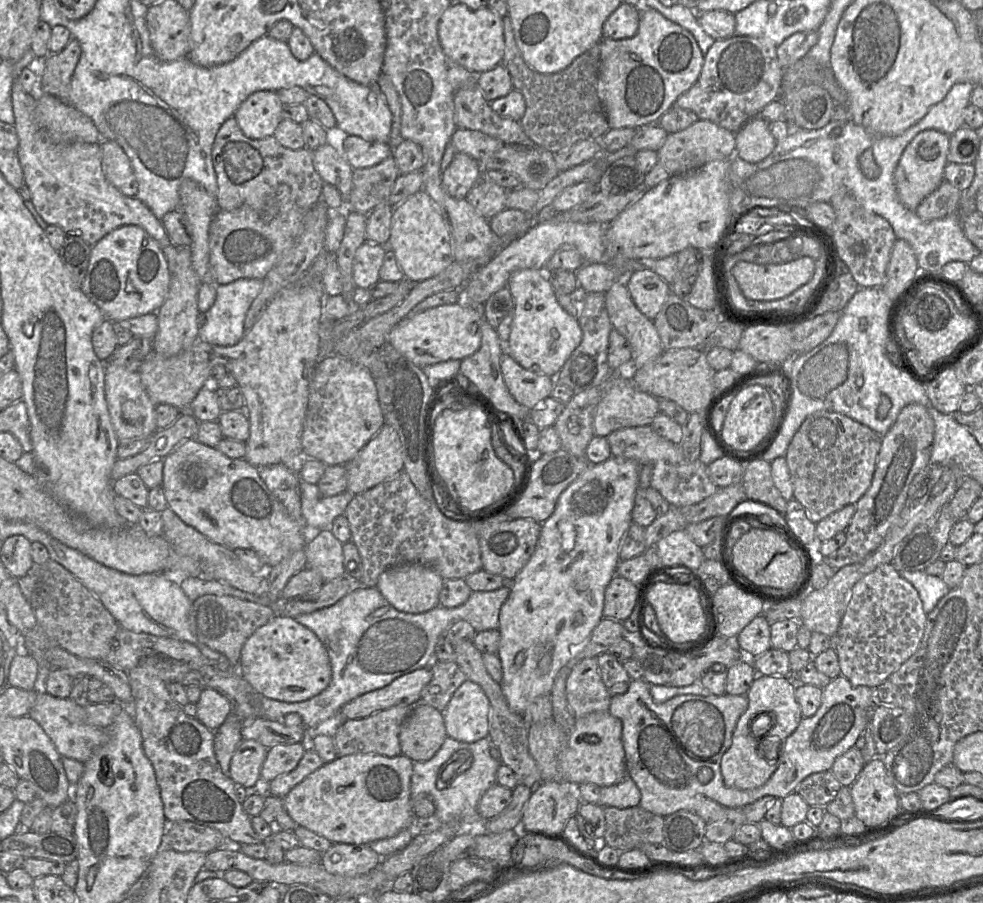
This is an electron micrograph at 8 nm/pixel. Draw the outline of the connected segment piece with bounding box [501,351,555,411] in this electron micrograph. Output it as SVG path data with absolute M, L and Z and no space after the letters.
M507 351L501 359L501 370L510 394L527 411L551 397L555 378L523 368Z

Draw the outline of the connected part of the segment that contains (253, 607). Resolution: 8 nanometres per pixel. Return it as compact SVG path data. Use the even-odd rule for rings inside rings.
M204 595L192 602L188 623L190 631L200 643L225 656L232 665L238 665L246 640L274 616L275 611L270 606L233 596Z

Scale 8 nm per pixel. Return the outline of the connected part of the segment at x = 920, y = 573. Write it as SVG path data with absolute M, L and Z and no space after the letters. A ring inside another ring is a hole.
M924 570L898 571L898 573L917 590L926 614L931 612L938 601L950 591L941 577L929 575Z

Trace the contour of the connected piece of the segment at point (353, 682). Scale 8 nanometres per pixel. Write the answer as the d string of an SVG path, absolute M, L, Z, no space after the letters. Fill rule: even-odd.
M504 586L493 591L472 591L469 599L458 607L446 608L441 605L421 614L410 614L396 610L376 587L356 587L332 606L322 608L310 614L302 614L295 620L313 631L325 646L331 664L332 676L329 685L318 695L301 702L287 703L262 697L263 718L281 721L289 713L301 716L303 726L315 732L327 731L327 725L339 710L348 702L367 692L382 688L394 679L428 667L435 658L435 648L441 636L456 622L469 622L476 632L499 629L500 610L510 595L510 587Z

